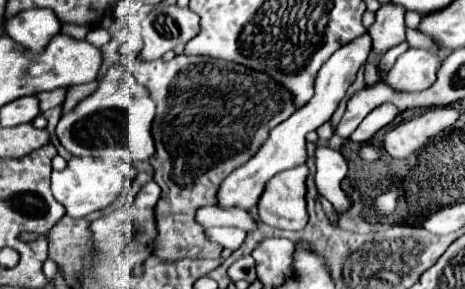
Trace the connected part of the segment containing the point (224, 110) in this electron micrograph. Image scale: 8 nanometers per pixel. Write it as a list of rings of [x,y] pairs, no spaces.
[[[177,55],[171,61],[131,61],[129,69],[135,79],[149,91],[151,99],[157,105],[157,115],[153,119],[153,141],[155,153],[149,163],[155,169],[155,181],[161,187],[161,199],[155,205],[155,227],[157,237],[151,243],[151,255],[177,261],[183,257],[191,259],[219,259],[221,245],[205,239],[203,227],[195,223],[195,211],[203,205],[215,205],[215,193],[221,181],[237,167],[247,163],[257,149],[267,141],[269,131],[281,121],[289,119],[295,113],[291,95],[279,87],[273,79],[263,73],[251,71],[243,65],[207,59],[207,57],[183,57]]]

